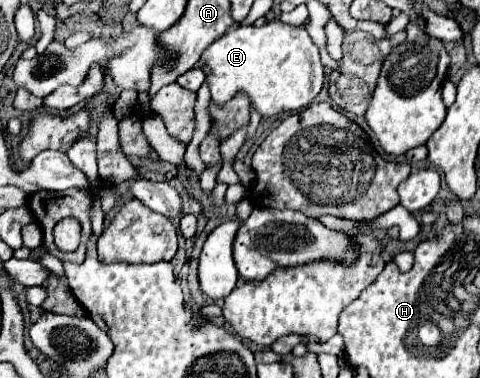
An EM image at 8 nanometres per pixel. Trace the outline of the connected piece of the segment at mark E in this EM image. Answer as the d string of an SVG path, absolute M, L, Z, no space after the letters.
M278 20L266 22L264 26L240 24L228 30L202 52L198 68L204 66L210 70L208 86L214 102L224 104L238 92L244 92L254 104L254 110L264 118L308 106L324 84L320 52L306 28Z

